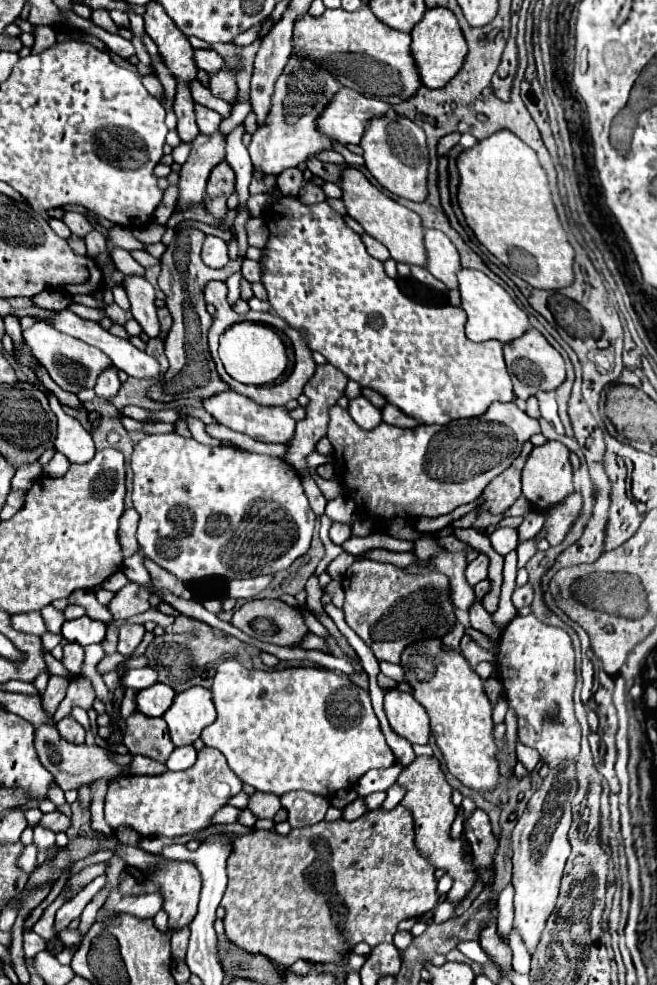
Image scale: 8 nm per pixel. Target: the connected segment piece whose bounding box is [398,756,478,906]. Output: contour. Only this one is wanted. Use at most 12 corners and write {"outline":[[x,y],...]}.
{"outline":[[434,756],[408,764],[416,846],[454,886],[454,906],[478,882],[462,840],[448,836],[456,818],[452,788]]}

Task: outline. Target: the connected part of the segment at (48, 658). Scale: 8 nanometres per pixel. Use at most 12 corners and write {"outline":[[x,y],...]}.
{"outline":[[45,651],[44,659],[52,675],[73,677],[55,659],[50,652]]}

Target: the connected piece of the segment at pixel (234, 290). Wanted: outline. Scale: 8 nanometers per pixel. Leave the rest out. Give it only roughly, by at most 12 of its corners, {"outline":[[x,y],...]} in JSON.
{"outline":[[241,271],[232,274],[225,282],[227,300],[233,305],[240,299]]}

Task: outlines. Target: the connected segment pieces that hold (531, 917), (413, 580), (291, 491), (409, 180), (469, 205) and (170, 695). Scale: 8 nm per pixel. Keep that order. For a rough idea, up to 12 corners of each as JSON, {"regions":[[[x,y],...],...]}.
{"regions":[[[576,762],[512,830],[514,926],[536,950],[570,856]],[[358,558],[346,624],[378,662],[456,624],[442,572]],[[134,446],[142,552],[180,580],[286,570],[314,514],[282,458]],[[404,116],[372,120],[366,168],[382,188],[426,200],[426,134]],[[500,130],[462,152],[478,242],[532,288],[574,282],[536,152]],[[166,684],[138,692],[146,716],[164,716],[176,692]]]}

